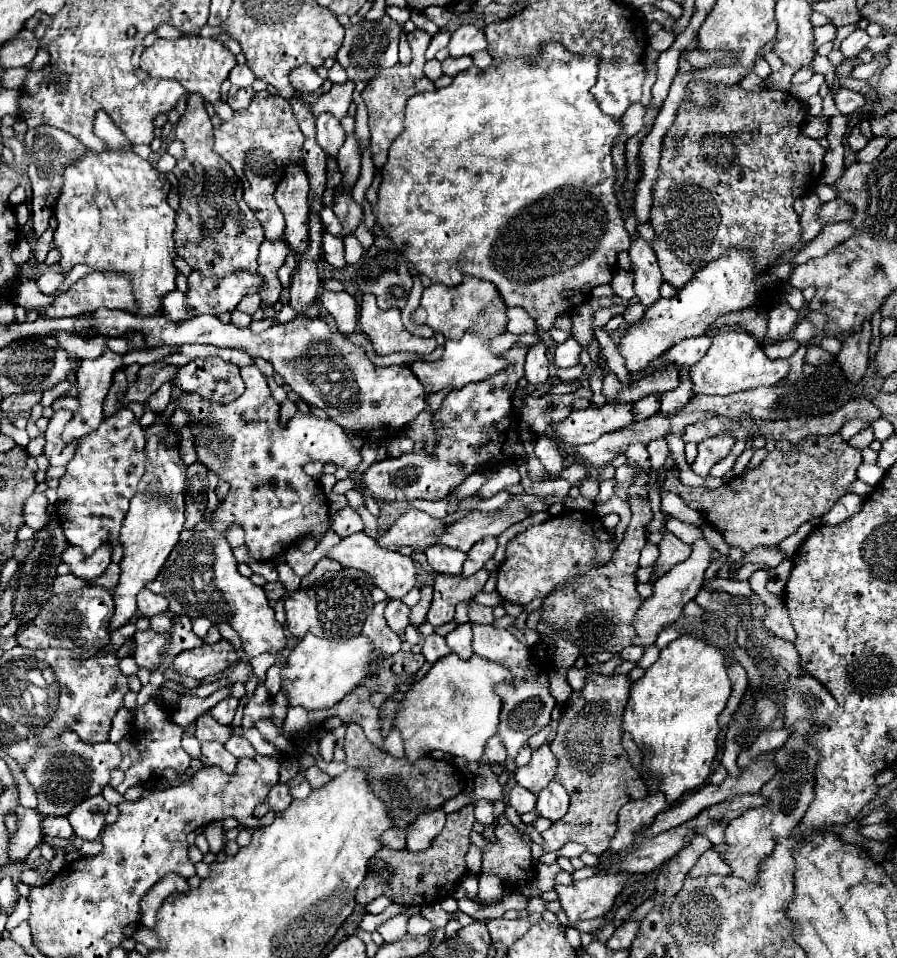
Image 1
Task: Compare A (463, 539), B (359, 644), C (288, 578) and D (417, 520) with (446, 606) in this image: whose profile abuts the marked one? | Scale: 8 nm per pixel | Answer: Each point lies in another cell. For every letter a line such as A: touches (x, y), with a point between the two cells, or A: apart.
A: apart
B: apart
C: apart
D: apart

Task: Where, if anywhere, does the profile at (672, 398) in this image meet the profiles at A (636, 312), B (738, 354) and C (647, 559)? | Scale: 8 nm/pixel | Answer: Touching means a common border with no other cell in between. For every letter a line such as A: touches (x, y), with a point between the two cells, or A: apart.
A: apart
B: touches (691, 380)
C: apart

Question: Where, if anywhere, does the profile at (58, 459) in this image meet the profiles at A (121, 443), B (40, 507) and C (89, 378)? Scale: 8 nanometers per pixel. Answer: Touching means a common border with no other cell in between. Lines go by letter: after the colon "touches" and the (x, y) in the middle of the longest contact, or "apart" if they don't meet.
A: touches (73, 455)
B: apart
C: touches (64, 428)

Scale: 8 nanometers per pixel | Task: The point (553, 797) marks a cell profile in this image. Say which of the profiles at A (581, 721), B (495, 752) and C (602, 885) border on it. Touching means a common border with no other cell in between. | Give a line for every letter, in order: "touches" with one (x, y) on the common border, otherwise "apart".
A: touches (567, 794)
B: apart
C: apart

